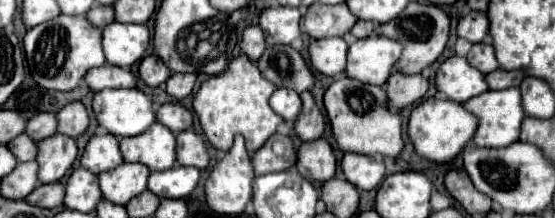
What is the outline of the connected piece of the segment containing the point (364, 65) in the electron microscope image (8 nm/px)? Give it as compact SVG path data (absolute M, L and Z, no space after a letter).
M382 35L358 39L348 49L346 73L352 79L360 79L362 83L384 85L388 75L392 75L402 49L404 45L400 41Z

